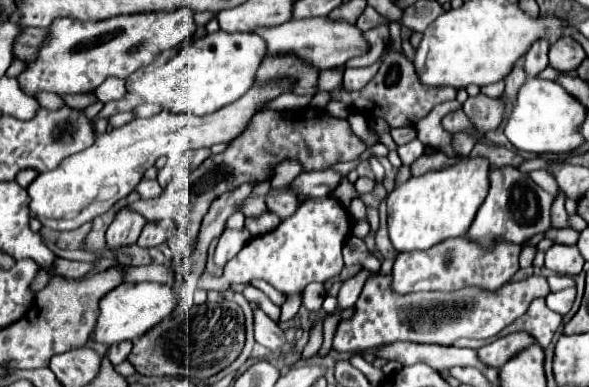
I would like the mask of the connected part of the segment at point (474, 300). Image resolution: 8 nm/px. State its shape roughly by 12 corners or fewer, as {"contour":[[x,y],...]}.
{"contour":[[373,274],[339,322],[335,352],[397,340],[453,344],[493,338],[533,298],[543,276],[495,292],[395,296]]}

